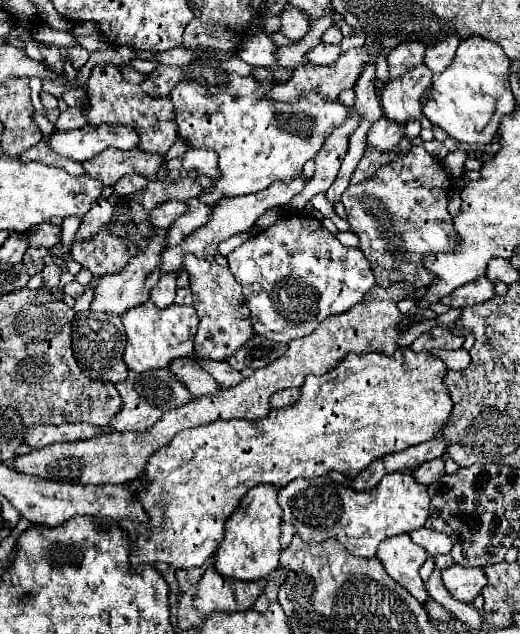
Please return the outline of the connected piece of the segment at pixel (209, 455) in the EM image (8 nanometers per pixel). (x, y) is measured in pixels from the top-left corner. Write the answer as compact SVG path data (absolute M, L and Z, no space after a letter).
M399 347L395 351L395 355L387 357L383 353L363 353L363 355L355 355L355 353L349 353L349 357L341 359L333 369L329 369L329 373L323 373L321 377L317 375L309 375L305 379L305 385L299 387L299 399L293 403L293 405L287 405L285 409L271 409L267 417L263 419L257 419L257 421L241 421L241 419L231 419L231 421L215 421L215 423L209 423L209 425L203 425L203 427L197 427L197 429L187 429L187 431L181 431L173 437L173 441L169 445L165 445L163 449L159 449L157 453L153 453L147 461L147 467L143 471L143 489L135 493L135 497L141 501L145 513L147 513L147 523L133 523L133 521L121 521L117 523L125 533L127 533L127 539L131 543L131 553L129 553L129 563L131 567L137 567L141 563L167 563L175 569L191 569L191 567L199 567L203 565L213 553L215 549L219 547L219 543L223 541L223 523L227 521L227 517L233 513L233 509L239 505L241 497L255 485L259 483L271 483L275 485L277 489L283 489L285 485L289 485L293 479L299 479L299 477L305 477L305 479L311 479L315 475L327 475L331 471L337 471L337 473L343 473L345 477L349 479L355 479L363 469L367 469L367 465L383 455L389 455L389 453L397 453L397 451L403 451L403 449L409 449L417 443L423 443L423 441L429 441L435 437L435 433L441 429L441 425L449 419L449 413L453 409L453 401L443 385L443 375L447 373L445 365L441 359L435 359L431 353L427 351L421 351L421 353L415 353L411 347Z

